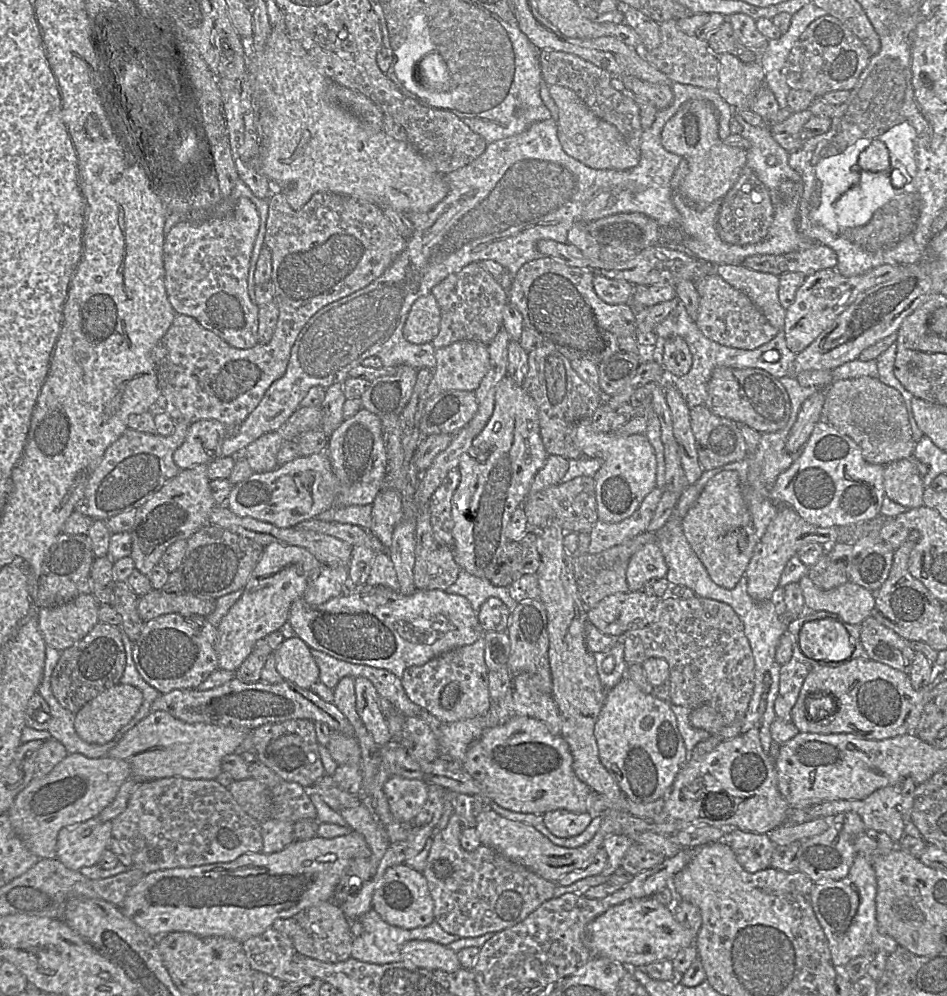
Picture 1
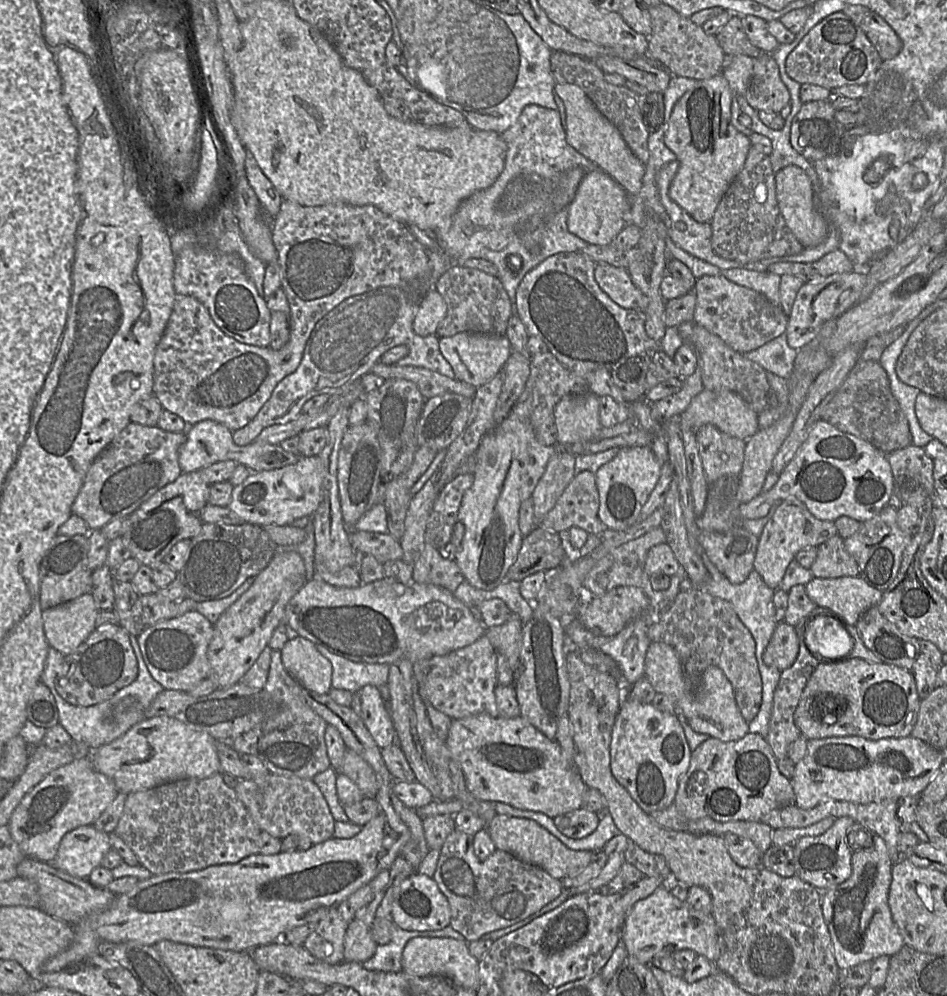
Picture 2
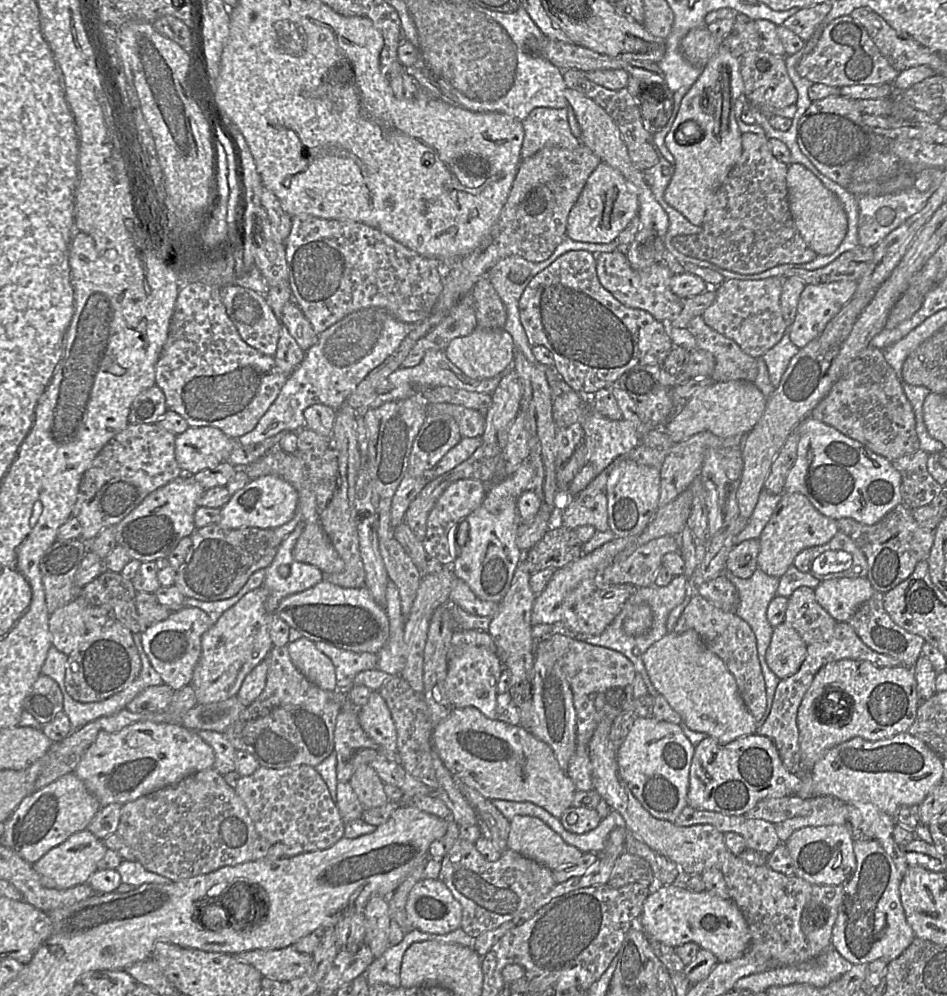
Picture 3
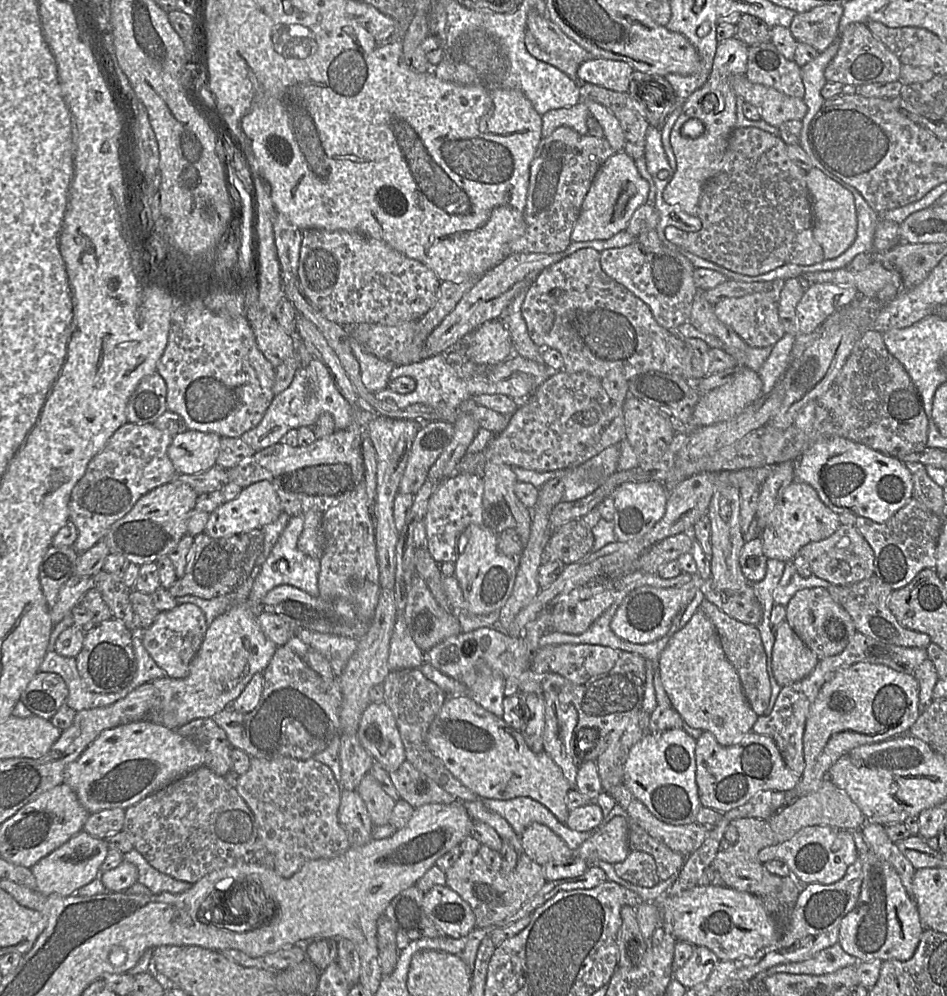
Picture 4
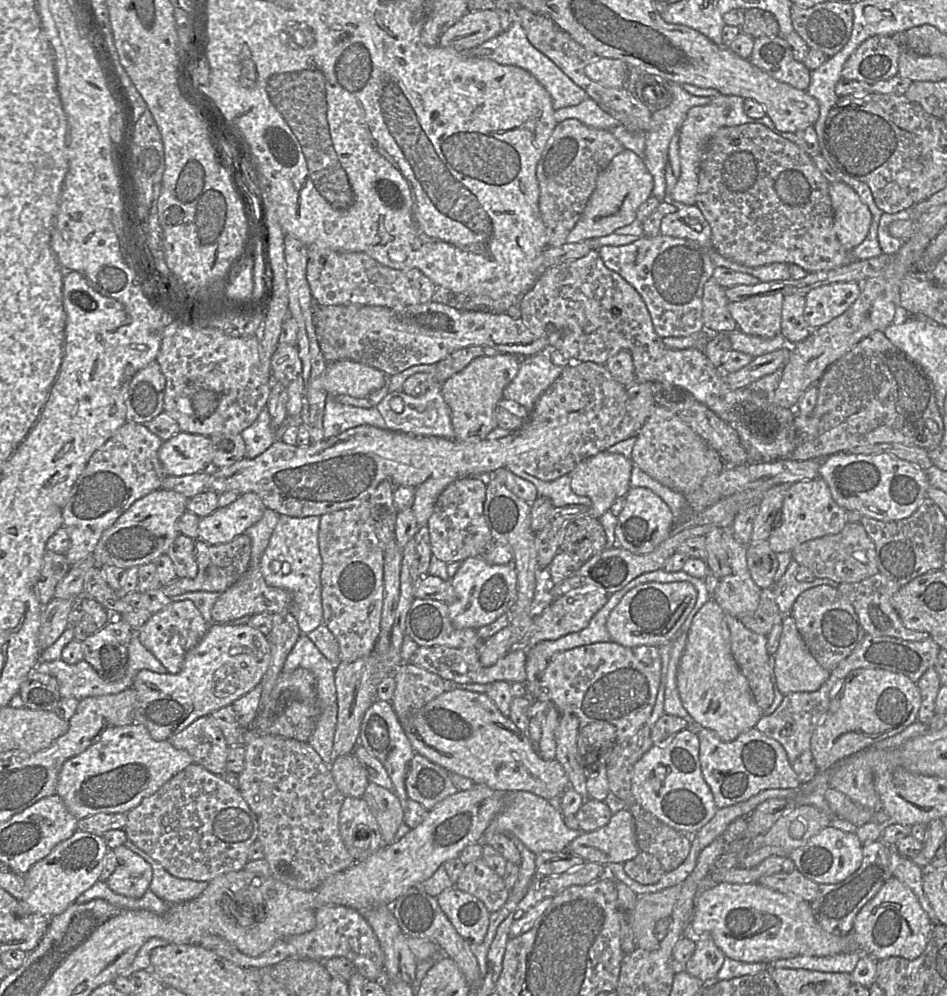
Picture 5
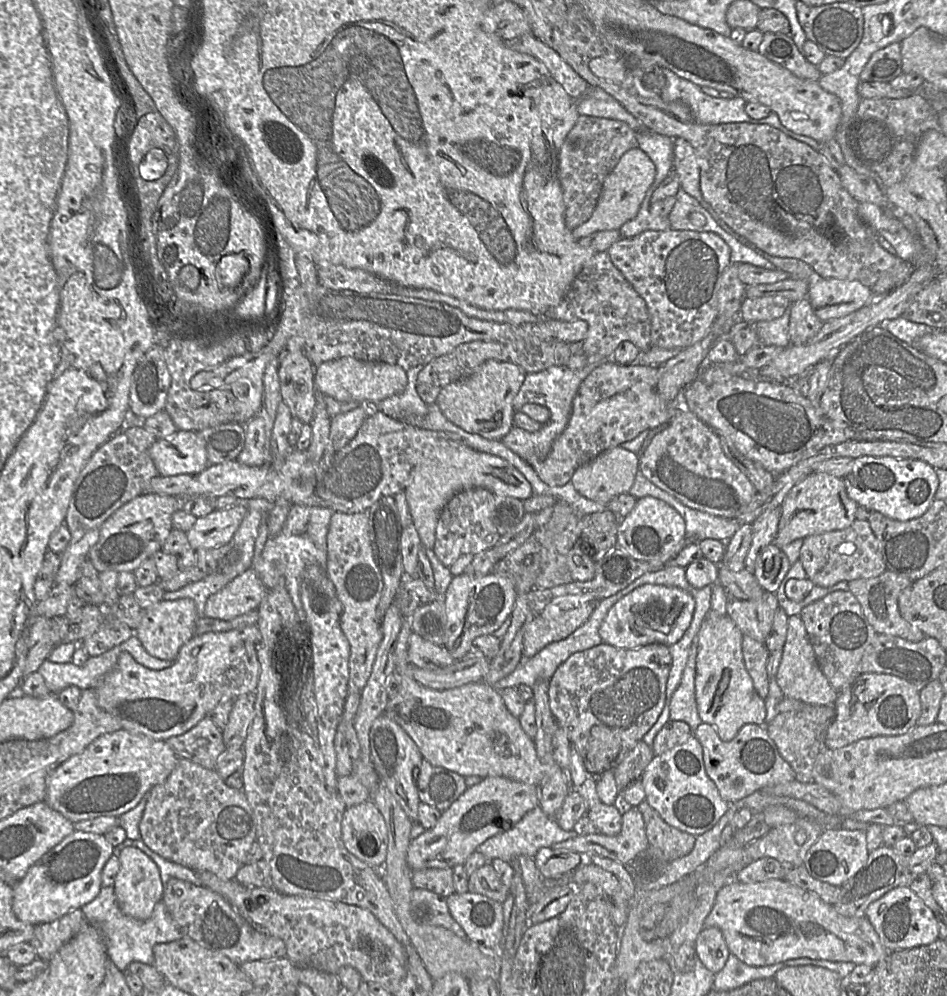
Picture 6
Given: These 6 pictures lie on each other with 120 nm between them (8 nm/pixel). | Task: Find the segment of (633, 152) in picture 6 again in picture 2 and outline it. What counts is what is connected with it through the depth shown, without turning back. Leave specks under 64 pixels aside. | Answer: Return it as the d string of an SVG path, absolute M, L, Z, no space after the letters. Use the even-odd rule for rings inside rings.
M601 169L587 173L568 206L568 230L589 245L607 246L627 225L632 197Z

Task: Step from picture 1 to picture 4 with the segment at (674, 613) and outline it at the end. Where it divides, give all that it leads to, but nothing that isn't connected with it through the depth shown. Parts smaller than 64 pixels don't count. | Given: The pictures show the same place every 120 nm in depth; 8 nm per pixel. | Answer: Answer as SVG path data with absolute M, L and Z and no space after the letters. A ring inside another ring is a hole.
M706 599L701 602L698 610L702 611L715 626L725 656L738 673L744 695L751 708L758 716L765 715L770 702L771 685L767 673L766 653L759 630L756 626L730 617Z

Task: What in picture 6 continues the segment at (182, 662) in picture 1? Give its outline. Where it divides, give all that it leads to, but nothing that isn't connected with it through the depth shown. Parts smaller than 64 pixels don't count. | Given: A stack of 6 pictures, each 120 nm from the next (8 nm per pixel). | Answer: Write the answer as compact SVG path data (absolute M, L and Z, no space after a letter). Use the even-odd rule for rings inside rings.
M192 599L174 601L162 600L159 603L143 609L143 615L135 635L151 656L167 661L175 661L180 649L195 636L195 626L198 613Z

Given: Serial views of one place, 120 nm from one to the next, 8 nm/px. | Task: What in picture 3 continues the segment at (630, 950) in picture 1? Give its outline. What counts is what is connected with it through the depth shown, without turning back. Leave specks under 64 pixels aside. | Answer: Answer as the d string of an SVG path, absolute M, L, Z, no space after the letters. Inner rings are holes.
M663 886L646 898L639 917L639 927L650 941L670 947L696 943L712 952L718 962L742 957L749 948L750 932L739 907L731 899L723 899L708 891L694 893L686 887Z

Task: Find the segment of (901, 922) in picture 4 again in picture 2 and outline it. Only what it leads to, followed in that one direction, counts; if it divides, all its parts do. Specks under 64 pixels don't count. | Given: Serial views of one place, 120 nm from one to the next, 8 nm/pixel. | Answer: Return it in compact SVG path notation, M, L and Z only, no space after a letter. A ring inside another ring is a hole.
M874 834L873 844L852 852L852 874L843 883L822 891L822 911L832 950L841 971L880 956L893 956L905 945L888 904L892 862L885 841Z

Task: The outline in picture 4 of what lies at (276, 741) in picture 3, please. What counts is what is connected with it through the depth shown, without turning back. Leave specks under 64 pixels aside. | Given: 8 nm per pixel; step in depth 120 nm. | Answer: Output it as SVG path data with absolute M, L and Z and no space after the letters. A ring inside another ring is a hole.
M278 647L262 673L261 698L251 712L240 713L231 707L212 717L213 721L225 731L233 748L244 751L251 758L271 760L278 757L292 757L307 760L325 750L336 734L341 734L342 692L337 678L325 680L288 647Z

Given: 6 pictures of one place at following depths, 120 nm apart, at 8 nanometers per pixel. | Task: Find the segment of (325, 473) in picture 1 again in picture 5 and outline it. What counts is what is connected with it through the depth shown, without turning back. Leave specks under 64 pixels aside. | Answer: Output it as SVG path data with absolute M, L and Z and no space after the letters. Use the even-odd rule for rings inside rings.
M240 494L230 505L200 519L198 537L212 545L228 543L256 524L265 510L266 506L257 494Z

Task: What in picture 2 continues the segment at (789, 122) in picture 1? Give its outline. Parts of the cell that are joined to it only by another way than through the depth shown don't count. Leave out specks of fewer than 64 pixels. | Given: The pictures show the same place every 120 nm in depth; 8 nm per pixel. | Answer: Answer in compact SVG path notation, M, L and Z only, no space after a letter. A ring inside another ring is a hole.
M830 100L804 103L790 130L792 147L810 162L835 155L846 129L835 119Z

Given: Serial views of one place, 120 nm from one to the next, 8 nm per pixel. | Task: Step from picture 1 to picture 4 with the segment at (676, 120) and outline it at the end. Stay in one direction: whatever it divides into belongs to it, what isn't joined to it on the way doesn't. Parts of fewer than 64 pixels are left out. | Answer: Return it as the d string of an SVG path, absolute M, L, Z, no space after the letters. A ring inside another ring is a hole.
M735 36L724 41L720 41L718 43L716 54L715 54L714 61L713 61L713 66L712 66L712 69L711 69L711 72L709 74L707 81L704 83L704 85L701 88L694 91L689 97L685 99L683 106L682 106L682 112L671 129L670 143L671 143L671 146L672 146L672 149L676 158L677 166L676 166L676 170L674 171L674 175L671 181L665 187L665 190L663 192L663 198L665 202L668 203L669 205L680 206L680 208L683 211L685 211L687 214L691 216L698 216L698 203L699 203L703 186L713 175L715 175L720 170L721 162L726 152L729 137L731 133L733 132L733 130L736 128L735 126L736 124L736 94L730 85L730 78L734 75L742 75L742 74L745 75L746 66L747 66L747 55L748 55L747 50L748 50L748 46L745 45L742 41L740 41Z

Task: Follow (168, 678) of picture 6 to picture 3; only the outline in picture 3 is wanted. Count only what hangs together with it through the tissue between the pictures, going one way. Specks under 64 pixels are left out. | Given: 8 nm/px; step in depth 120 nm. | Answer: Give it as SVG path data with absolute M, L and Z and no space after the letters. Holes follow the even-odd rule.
M260 586L246 593L227 609L202 636L201 655L189 684L198 704L210 704L237 695L243 680L273 648L269 633L269 614L264 604L267 591Z

